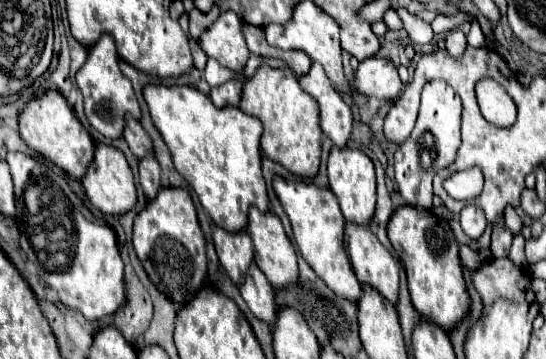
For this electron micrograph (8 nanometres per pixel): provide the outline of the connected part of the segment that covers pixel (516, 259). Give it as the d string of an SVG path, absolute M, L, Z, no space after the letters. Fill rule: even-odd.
M515 235L515 237L513 237L513 243L511 243L511 249L509 249L509 259L511 259L511 261L517 265L517 267L527 269L527 261L525 261L523 245L525 245L523 235Z

